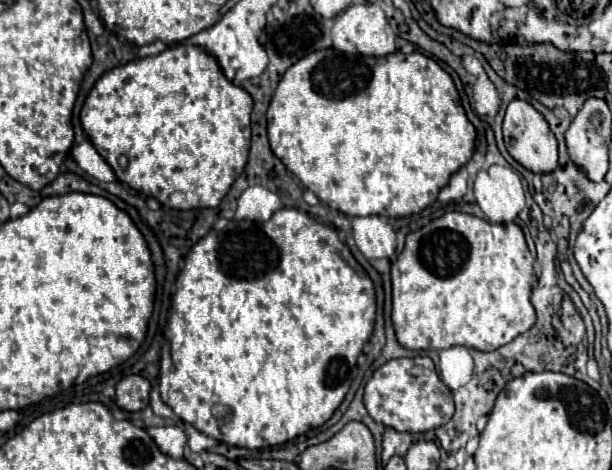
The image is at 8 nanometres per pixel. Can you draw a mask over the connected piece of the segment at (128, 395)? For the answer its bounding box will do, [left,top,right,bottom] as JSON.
[117,376,151,412]

